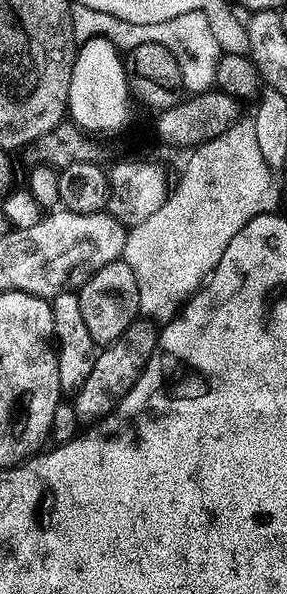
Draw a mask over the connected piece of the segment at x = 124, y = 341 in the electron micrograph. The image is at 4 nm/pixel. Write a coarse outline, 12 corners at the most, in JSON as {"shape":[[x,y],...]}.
{"shape":[[136,319],[98,350],[73,408],[87,423],[129,395],[161,345]]}

